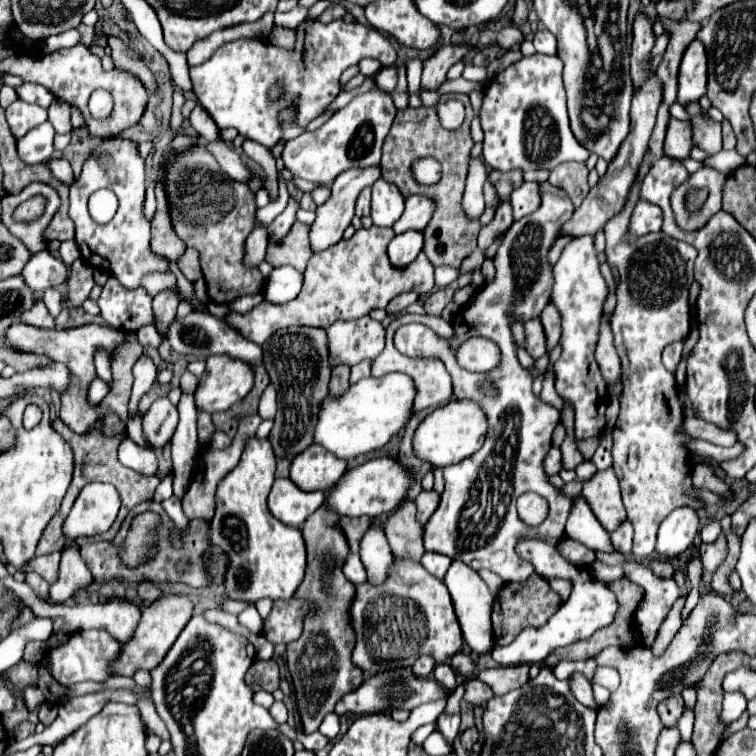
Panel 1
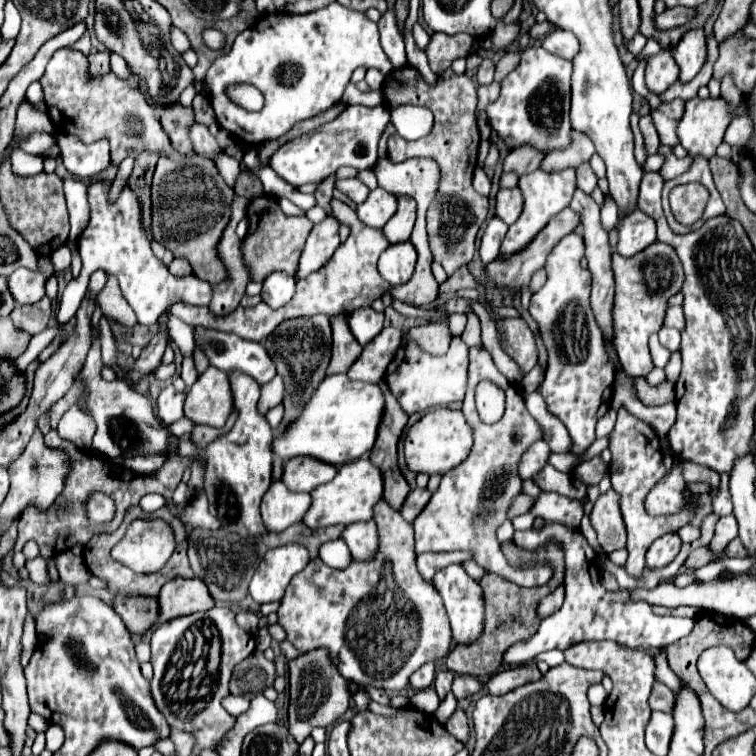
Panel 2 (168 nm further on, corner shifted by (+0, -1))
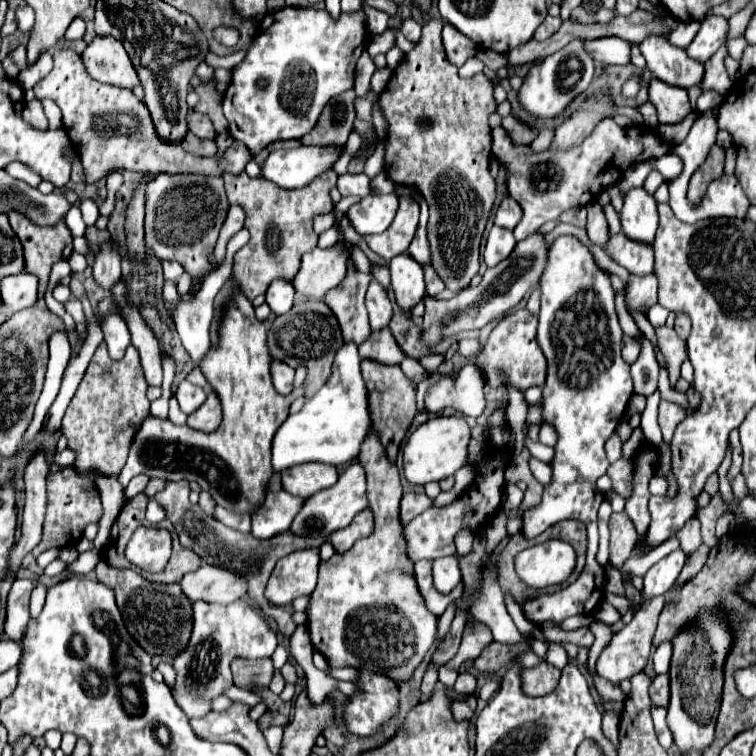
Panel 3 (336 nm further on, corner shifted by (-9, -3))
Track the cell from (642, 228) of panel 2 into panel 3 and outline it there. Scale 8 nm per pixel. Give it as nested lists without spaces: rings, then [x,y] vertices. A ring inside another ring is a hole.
[[[611,236],[605,248],[607,256],[627,268],[635,276],[647,276],[653,272],[653,248],[647,244],[635,244],[627,236]]]

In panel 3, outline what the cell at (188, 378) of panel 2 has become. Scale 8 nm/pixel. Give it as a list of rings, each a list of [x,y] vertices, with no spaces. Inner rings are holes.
[[[241,228],[241,230],[229,240],[229,244],[227,244],[227,258],[223,260],[223,264],[221,264],[215,272],[209,272],[209,274],[207,274],[207,278],[205,278],[201,290],[195,294],[195,298],[193,298],[191,302],[183,302],[183,300],[181,300],[181,302],[177,304],[177,308],[173,310],[173,322],[175,322],[175,326],[177,326],[177,332],[179,332],[179,336],[181,336],[183,346],[187,348],[187,352],[189,352],[191,358],[193,358],[193,364],[195,364],[195,366],[199,366],[199,362],[205,358],[207,348],[209,348],[209,344],[211,344],[211,340],[209,340],[209,326],[211,326],[211,320],[213,320],[213,300],[215,300],[217,292],[221,290],[221,286],[229,280],[229,276],[231,276],[231,272],[233,272],[233,256],[235,256],[235,252],[237,252],[239,248],[243,248],[247,242],[249,242],[249,232],[247,232],[245,228]]]

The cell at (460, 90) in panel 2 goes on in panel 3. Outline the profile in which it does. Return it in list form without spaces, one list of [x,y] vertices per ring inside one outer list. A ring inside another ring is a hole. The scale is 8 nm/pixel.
[[[429,20],[423,24],[423,36],[419,40],[419,44],[409,52],[405,54],[405,58],[401,60],[401,64],[395,68],[387,88],[381,92],[381,110],[383,110],[383,118],[387,122],[387,146],[385,146],[385,172],[387,176],[393,180],[393,184],[397,186],[411,186],[411,188],[417,188],[423,198],[427,200],[429,204],[429,224],[427,224],[427,238],[429,238],[429,248],[431,248],[431,266],[435,268],[437,276],[445,282],[445,286],[451,290],[451,292],[459,292],[463,288],[467,288],[471,284],[471,278],[479,272],[479,242],[481,242],[481,236],[483,236],[483,230],[485,230],[485,224],[487,224],[487,218],[489,218],[489,212],[491,212],[491,206],[495,202],[495,180],[493,176],[489,174],[489,154],[491,154],[491,126],[489,126],[489,116],[493,110],[497,110],[497,102],[493,98],[493,90],[495,90],[495,84],[493,80],[489,80],[485,74],[477,74],[469,80],[463,80],[459,78],[457,74],[457,66],[453,66],[449,60],[447,60],[447,54],[445,54],[445,48],[441,44],[441,28],[443,28],[443,20]],[[423,120],[429,120],[429,126],[427,128],[421,128],[421,122]]]

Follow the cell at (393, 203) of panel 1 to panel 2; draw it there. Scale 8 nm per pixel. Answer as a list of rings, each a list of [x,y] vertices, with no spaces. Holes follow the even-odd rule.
[[[378,186],[368,194],[366,202],[356,208],[356,214],[364,224],[372,228],[382,228],[394,216],[396,208],[398,208],[398,198]]]

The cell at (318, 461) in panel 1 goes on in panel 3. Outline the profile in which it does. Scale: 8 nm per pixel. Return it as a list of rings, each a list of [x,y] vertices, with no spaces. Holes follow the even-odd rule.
[[[299,464],[281,472],[281,484],[285,492],[307,500],[315,492],[333,486],[337,476],[337,470],[329,464]]]

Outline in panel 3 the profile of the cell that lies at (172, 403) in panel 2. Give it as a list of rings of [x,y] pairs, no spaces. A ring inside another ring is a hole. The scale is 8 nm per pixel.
[[[183,380],[175,392],[175,398],[179,400],[179,406],[185,414],[191,414],[195,412],[207,398],[207,390],[205,388],[199,388],[187,380]]]

